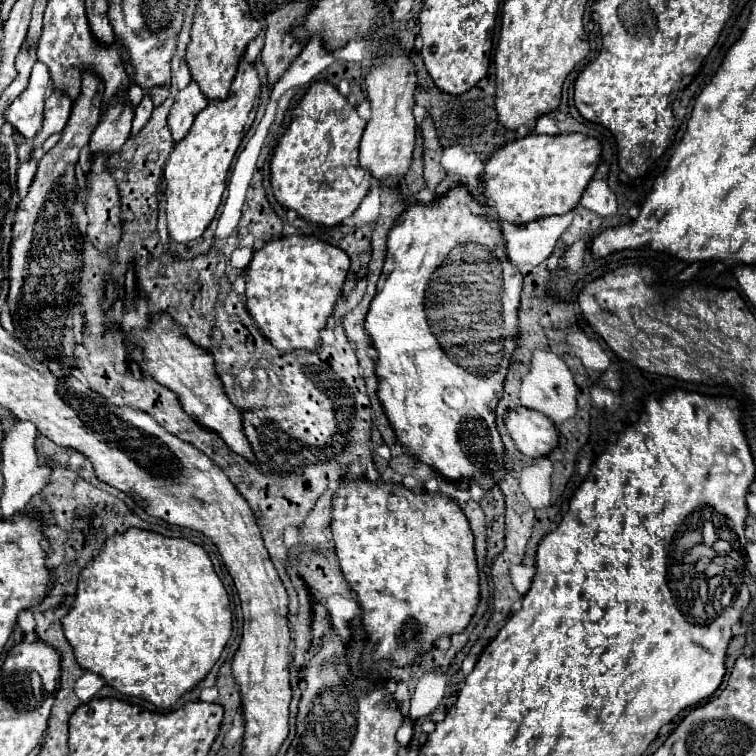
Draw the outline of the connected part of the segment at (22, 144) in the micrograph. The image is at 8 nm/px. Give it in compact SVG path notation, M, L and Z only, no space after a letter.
M13 132L13 138L15 138L15 144L17 144L17 156L19 156L19 162L27 162L31 160L31 154L33 154L33 144L27 142L21 134Z

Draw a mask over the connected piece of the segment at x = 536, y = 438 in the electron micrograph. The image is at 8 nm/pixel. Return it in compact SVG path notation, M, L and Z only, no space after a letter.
M521 406L509 412L505 426L519 452L529 458L547 456L559 440L557 428L547 416Z

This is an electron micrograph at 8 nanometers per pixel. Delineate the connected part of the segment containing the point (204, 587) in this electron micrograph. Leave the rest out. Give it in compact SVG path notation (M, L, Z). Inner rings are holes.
M129 528L123 534L115 534L115 536L107 538L105 548L99 552L99 556L87 568L83 568L83 572L79 574L75 604L73 604L71 612L63 618L63 628L65 628L65 636L71 644L71 648L75 652L77 664L83 670L99 674L109 686L113 686L121 694L139 696L143 700L153 702L157 708L171 708L185 692L193 690L209 674L209 670L215 666L215 662L219 660L219 656L221 656L221 652L223 652L223 648L233 632L233 614L231 614L229 594L227 594L223 582L219 580L219 576L215 574L215 568L211 564L209 554L201 546L197 546L185 538L167 538L167 536L161 536L157 532Z

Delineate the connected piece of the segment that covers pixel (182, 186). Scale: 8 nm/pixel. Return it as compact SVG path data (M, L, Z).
M241 60L229 96L225 100L209 102L207 108L197 114L189 134L179 144L175 144L163 168L163 176L165 176L163 194L167 198L167 232L169 238L175 240L177 244L187 244L197 240L215 218L215 212L223 198L225 178L231 160L245 132L253 124L255 110L259 104L259 92L261 92L261 82L257 78L255 66Z

